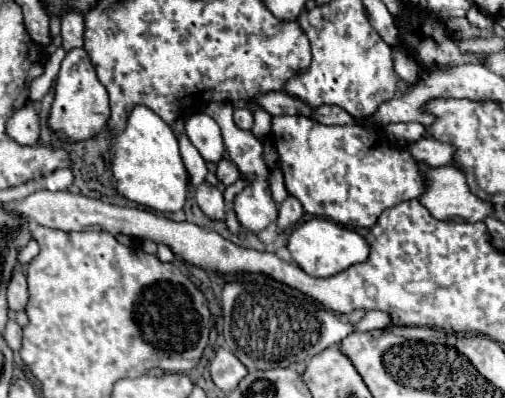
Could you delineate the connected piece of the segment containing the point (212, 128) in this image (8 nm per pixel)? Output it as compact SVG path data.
M193 114L185 122L185 134L189 136L191 144L199 150L205 162L219 162L225 154L221 130L217 122L207 114Z

